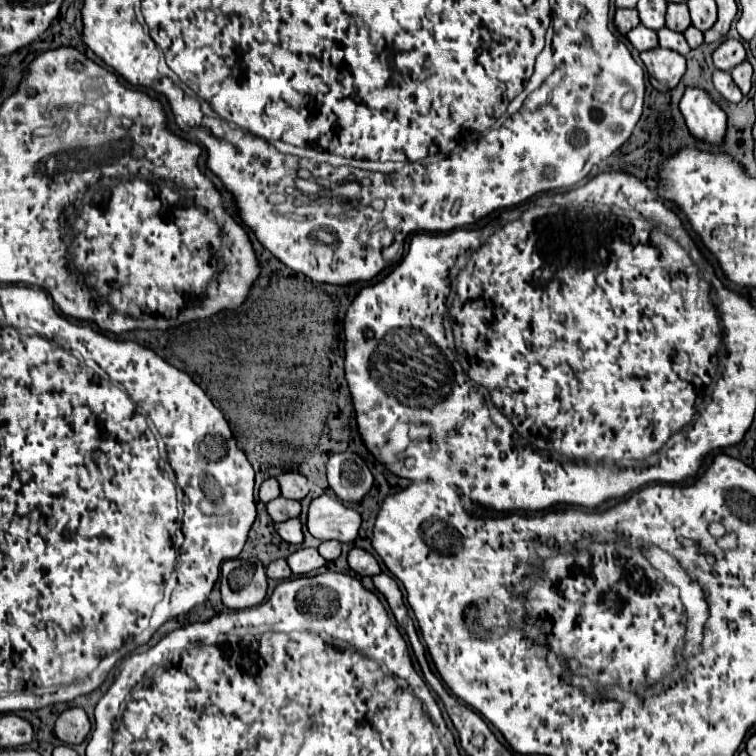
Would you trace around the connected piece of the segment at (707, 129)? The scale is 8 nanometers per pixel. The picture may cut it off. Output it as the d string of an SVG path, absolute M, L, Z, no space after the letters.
M687 87L679 109L685 117L685 123L697 139L707 143L721 143L727 129L727 115L723 109L709 97L707 91L699 87Z

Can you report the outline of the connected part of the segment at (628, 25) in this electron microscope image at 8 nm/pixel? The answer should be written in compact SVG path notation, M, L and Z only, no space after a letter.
M617 9L615 11L615 27L621 35L627 35L639 23L641 21L639 21L639 15L637 15L637 9Z

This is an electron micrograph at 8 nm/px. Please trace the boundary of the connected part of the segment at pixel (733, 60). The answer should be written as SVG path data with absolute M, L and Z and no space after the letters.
M727 39L713 51L713 63L721 71L731 71L741 61L745 61L745 47L737 39Z

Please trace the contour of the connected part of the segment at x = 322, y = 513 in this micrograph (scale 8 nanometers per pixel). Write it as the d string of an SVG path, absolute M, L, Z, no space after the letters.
M321 495L311 501L307 515L307 529L319 541L335 539L339 543L349 543L357 537L361 527L361 515L343 505L337 497Z

